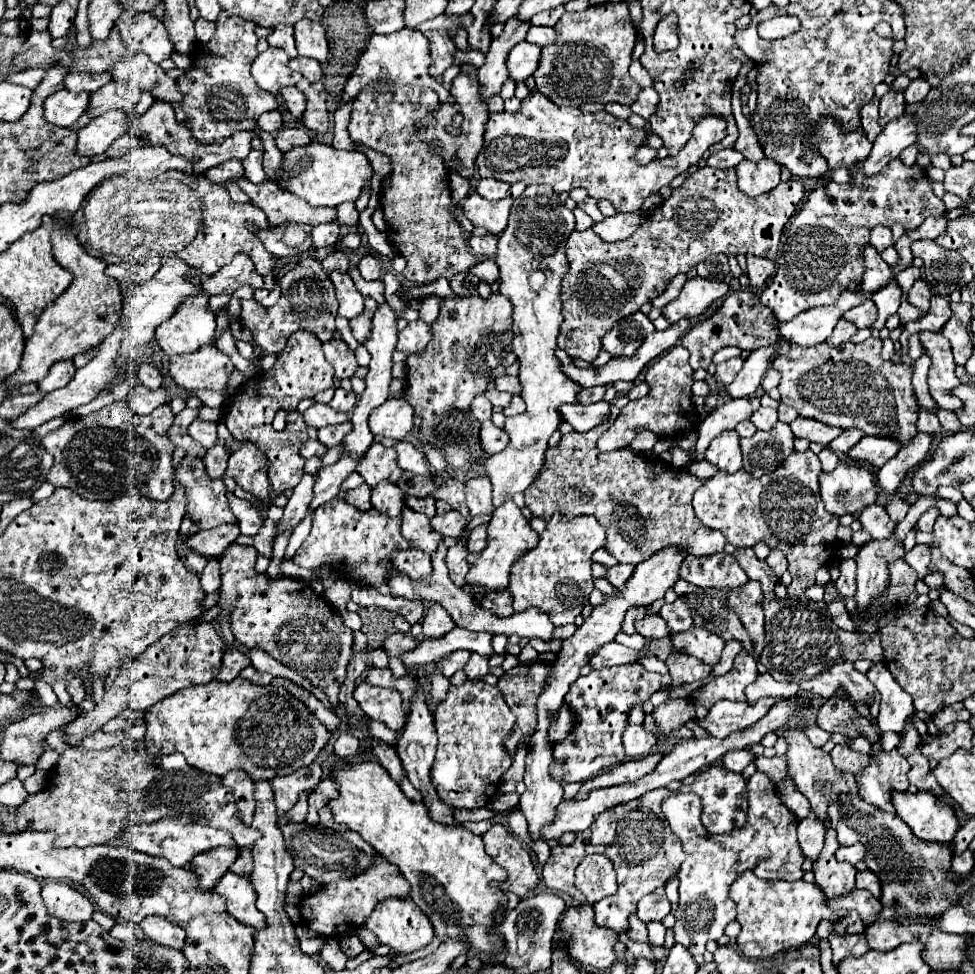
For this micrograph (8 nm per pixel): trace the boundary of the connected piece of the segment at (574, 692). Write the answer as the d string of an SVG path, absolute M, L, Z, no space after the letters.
M642 663L616 665L608 669L592 669L590 675L578 677L564 699L576 713L576 727L558 745L554 745L554 761L550 777L558 783L584 783L586 779L622 763L626 757L622 747L622 731L626 727L628 711L650 699L660 689L662 675L650 673Z

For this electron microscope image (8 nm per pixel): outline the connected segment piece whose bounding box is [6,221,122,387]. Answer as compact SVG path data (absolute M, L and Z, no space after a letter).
M60 221L60 227L54 229L54 257L74 275L72 285L52 303L48 305L36 327L34 335L26 339L26 349L22 355L20 369L6 379L8 385L24 385L24 383L38 383L46 377L52 363L60 359L72 359L76 353L84 349L96 347L102 337L112 333L120 315L122 315L122 291L116 279L110 279L104 269L106 263L98 257L88 255L76 239L76 229L68 221Z

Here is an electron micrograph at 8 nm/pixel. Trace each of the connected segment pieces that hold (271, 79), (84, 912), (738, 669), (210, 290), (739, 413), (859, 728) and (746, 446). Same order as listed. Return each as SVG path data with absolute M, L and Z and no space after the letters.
M268 47L252 63L252 77L256 79L258 87L272 93L280 103L280 107L286 107L280 97L280 89L288 85L296 85L302 79L300 73L288 69L288 61L290 57L282 49Z
M60 881L44 883L42 899L48 913L62 921L88 921L94 913L94 905L90 899Z
M740 651L736 655L736 659L734 659L732 671L728 671L722 677L714 677L712 681L706 681L694 693L698 695L698 703L704 705L706 709L712 707L716 701L722 701L722 699L728 699L728 701L746 701L744 689L756 677L758 677L756 659L750 653Z
M236 253L232 263L222 267L216 277L206 277L202 283L202 291L208 295L218 295L222 289L238 289L242 285L252 285L252 287L262 287L262 289L272 289L274 287L274 273L268 273L268 277L260 277L256 273L252 259L244 253Z
M758 397L750 399L730 399L718 409L714 409L696 429L698 439L694 445L694 451L690 451L690 461L702 461L704 451L708 449L710 441L718 437L722 431L732 431L740 421L750 419L752 413L758 409Z
M840 685L834 695L820 707L818 711L818 727L822 727L828 733L842 733L846 737L866 737L868 741L878 739L876 727L862 717L856 707L844 697L846 689Z
M778 421L772 431L756 431L752 437L740 439L740 449L744 469L752 469L754 477L762 477L794 453L794 435L790 425Z

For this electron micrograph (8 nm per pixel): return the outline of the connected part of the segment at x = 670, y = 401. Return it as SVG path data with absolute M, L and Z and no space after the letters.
M676 345L648 365L646 371L646 383L650 387L648 395L630 401L626 407L622 407L614 425L608 431L604 431L602 437L598 439L598 449L602 453L630 447L630 443L638 435L638 427L648 429L658 437L676 437L680 431L688 431L688 427L696 427L698 413L692 405L692 391L690 391L694 383L694 369L688 365L688 357L690 357L688 349Z

